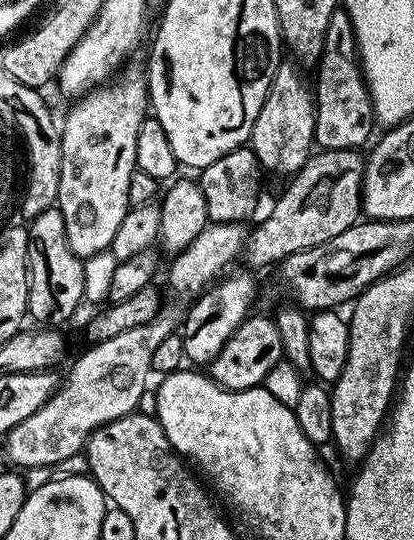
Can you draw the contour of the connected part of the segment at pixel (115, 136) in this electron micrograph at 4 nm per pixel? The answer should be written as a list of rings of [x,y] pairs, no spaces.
[[[129,66],[116,80],[83,94],[60,122],[62,159],[56,205],[64,216],[68,248],[83,260],[109,250],[120,220],[131,207],[128,188],[136,169],[136,136],[148,116],[148,78],[143,67]]]

